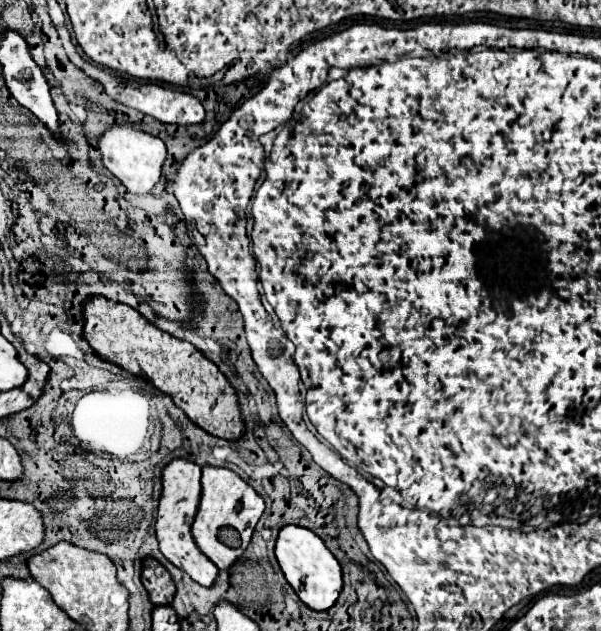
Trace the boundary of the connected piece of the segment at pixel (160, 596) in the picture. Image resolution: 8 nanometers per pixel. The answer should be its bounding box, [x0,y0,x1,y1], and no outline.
[141,557,175,605]

